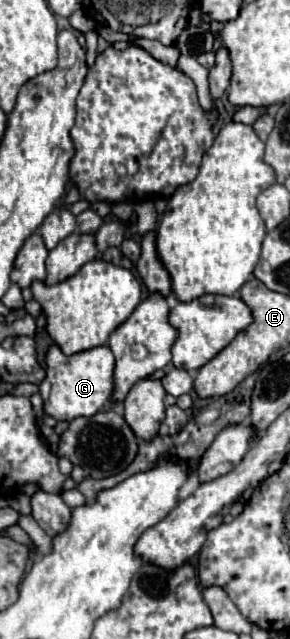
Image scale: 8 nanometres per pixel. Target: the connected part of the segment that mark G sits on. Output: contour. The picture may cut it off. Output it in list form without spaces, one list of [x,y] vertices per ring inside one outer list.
[[[52,346],[46,354],[46,378],[40,384],[40,396],[44,398],[44,412],[56,420],[74,420],[78,416],[94,416],[114,392],[114,354],[108,346],[98,346],[72,356],[62,354],[58,346]]]

